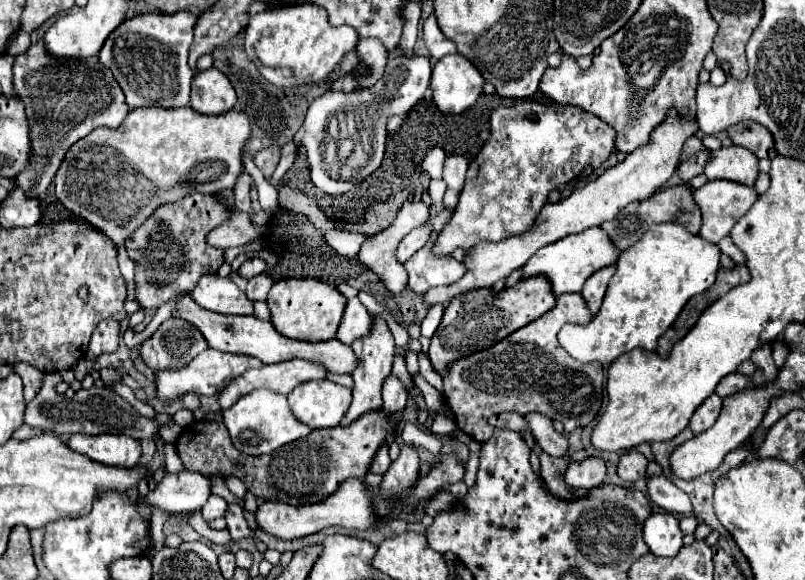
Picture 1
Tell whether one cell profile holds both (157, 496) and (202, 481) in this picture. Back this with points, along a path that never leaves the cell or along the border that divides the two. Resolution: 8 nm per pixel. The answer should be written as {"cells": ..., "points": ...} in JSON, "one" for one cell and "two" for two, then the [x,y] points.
{"cells":"one","points":[[189,498]]}

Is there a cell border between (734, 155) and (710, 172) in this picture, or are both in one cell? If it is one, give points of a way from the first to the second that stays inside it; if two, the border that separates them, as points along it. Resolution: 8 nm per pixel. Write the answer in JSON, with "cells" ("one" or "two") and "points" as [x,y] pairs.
{"cells":"one","points":[[723,162]]}

